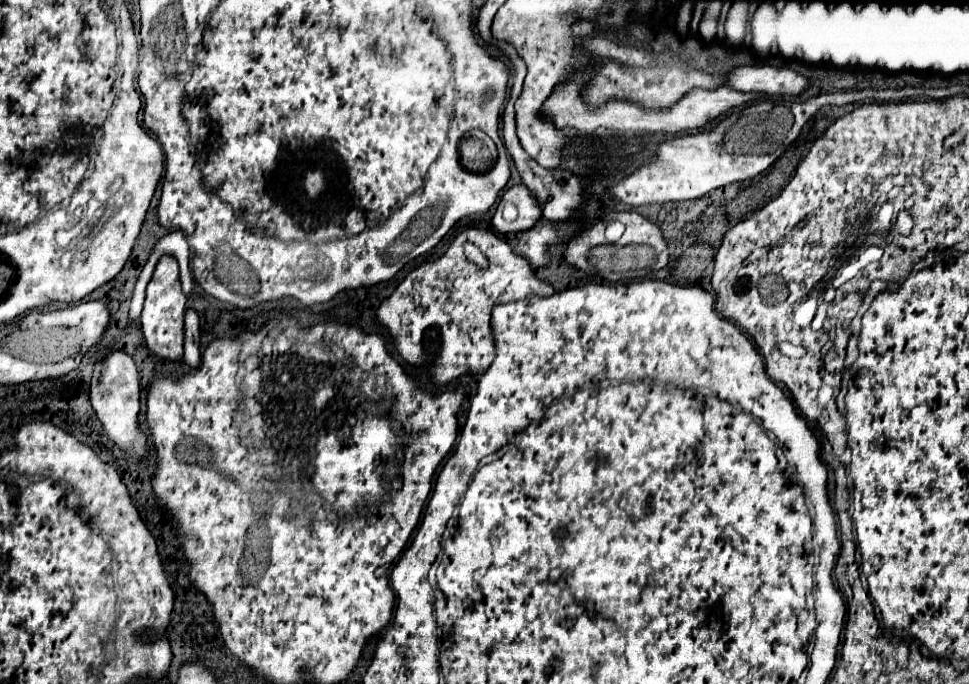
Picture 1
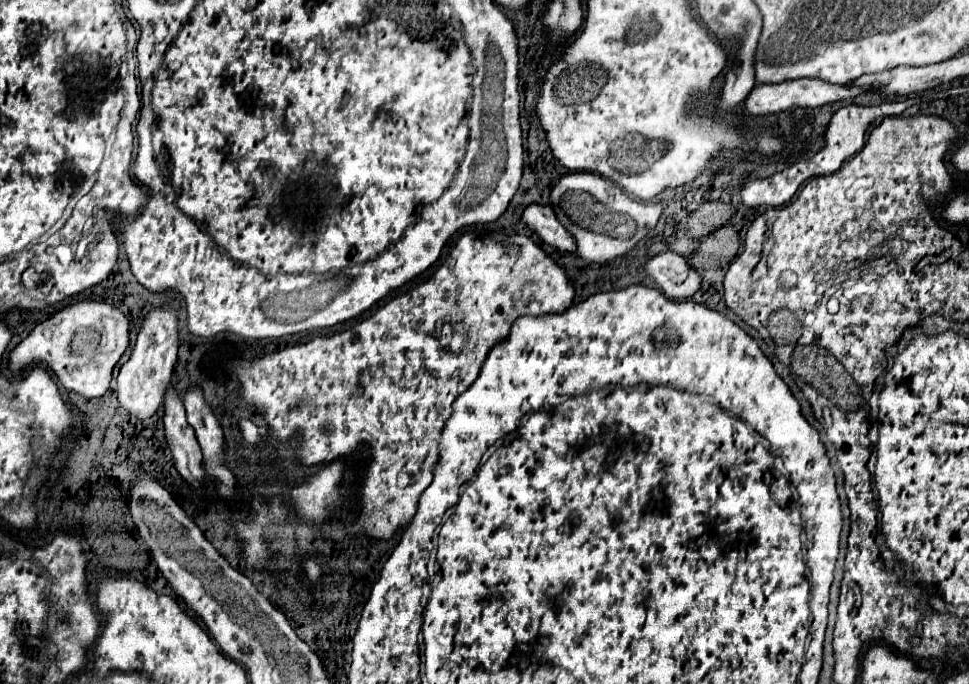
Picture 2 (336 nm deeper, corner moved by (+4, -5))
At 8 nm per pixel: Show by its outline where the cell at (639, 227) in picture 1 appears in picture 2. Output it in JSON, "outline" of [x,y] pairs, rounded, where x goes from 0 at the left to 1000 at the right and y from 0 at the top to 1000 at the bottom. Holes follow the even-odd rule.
{"outline":[[[684,368],[666,389],[682,427],[695,439],[709,439],[723,421],[723,404],[697,368]]]}

